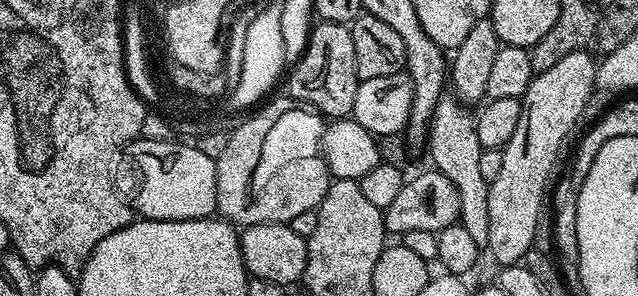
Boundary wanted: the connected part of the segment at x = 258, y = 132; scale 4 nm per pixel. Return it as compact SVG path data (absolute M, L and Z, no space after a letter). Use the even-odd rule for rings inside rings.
M291 96L283 97L284 98L278 99L277 102L269 101L267 104L261 105L259 109L255 111L257 114L254 115L253 118L246 119L236 131L231 131L231 133L228 134L226 149L222 151L222 156L216 159L216 209L219 217L235 224L237 227L243 228L253 226L254 224L266 224L267 222L290 224L294 220L294 216L302 216L302 212L315 210L328 191L330 171L322 153L324 131L326 129L325 115L321 114L319 110L313 110L307 105L297 102L296 99Z

